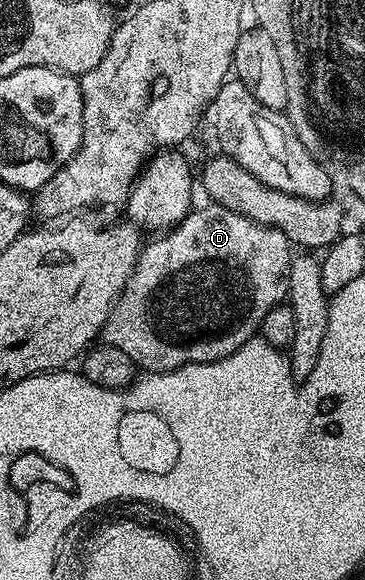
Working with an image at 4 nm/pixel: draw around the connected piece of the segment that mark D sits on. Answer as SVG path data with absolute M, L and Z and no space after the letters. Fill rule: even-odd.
M214 202L207 206L197 206L181 223L153 238L153 243L143 244L124 292L104 325L103 342L128 353L145 372L173 371L187 363L209 363L234 353L263 328L266 313L283 304L288 294L288 266L294 251L286 236Z

